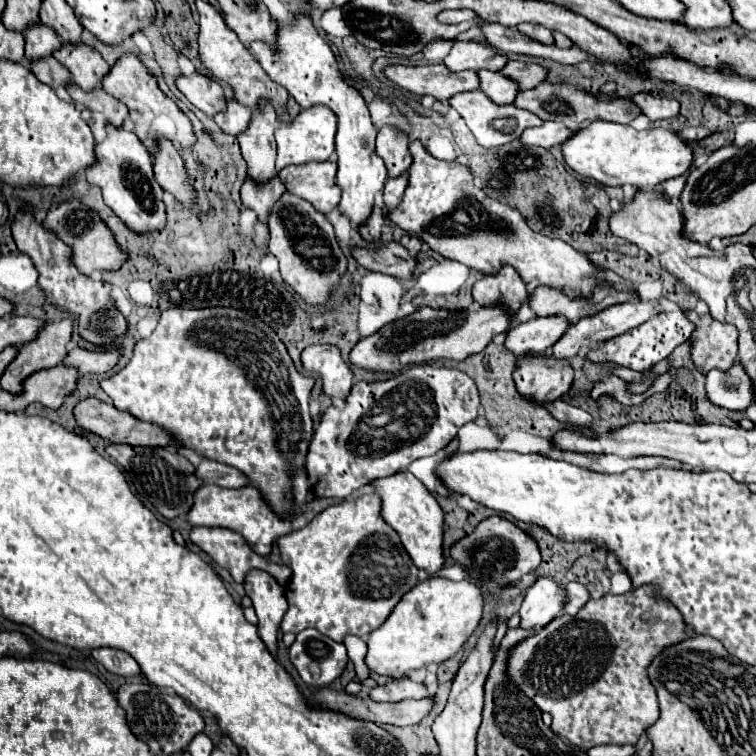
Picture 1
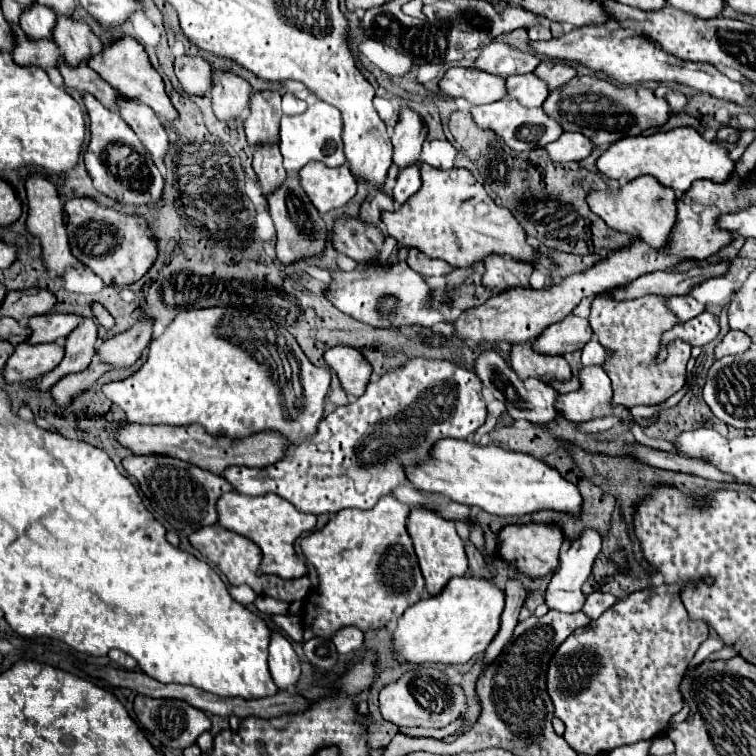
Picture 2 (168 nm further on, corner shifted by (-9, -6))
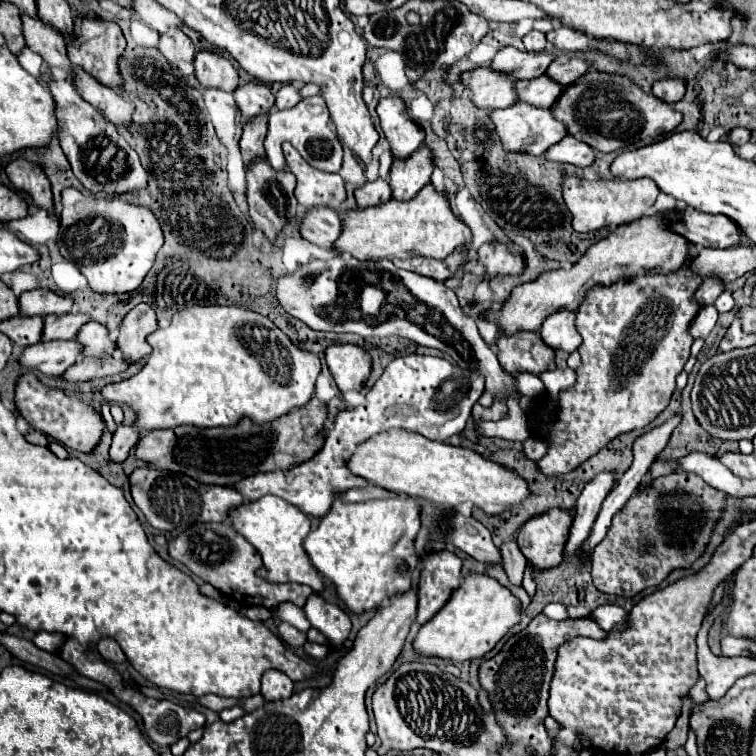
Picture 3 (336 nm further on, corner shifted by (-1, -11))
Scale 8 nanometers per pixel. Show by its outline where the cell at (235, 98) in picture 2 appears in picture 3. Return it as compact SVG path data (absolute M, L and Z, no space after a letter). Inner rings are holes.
M213 52L195 54L195 76L203 88L217 88L223 92L235 92L239 86L237 70L229 60Z

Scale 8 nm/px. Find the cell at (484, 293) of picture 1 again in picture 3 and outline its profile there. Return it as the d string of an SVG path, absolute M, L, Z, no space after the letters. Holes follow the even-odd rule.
M483 244L479 248L479 260L485 266L485 274L495 276L515 276L525 268L525 258L519 252L509 250L505 244Z

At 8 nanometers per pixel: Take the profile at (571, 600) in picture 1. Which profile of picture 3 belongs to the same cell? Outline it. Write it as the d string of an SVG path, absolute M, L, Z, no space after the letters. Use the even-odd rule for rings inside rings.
M601 604L601 606L597 606L597 608L589 614L589 618L591 618L591 620L597 620L597 624L599 624L605 632L609 632L609 628L613 628L613 626L619 624L619 622L621 622L621 628L625 626L627 612L625 612L621 606L617 606L617 604Z

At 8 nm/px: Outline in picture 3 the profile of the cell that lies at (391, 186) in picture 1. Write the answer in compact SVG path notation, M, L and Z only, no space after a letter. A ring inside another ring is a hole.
M421 146L407 160L393 160L391 166L391 190L395 200L411 200L431 178L433 158L431 152Z

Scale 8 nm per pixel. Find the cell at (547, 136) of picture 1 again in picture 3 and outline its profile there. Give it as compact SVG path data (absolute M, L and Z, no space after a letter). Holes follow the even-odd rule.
M567 134L565 140L561 140L561 144L553 144L553 148L545 152L545 158L553 162L565 162L565 164L575 164L579 168L587 168L595 160L595 150L589 148L589 144L575 140L573 136Z

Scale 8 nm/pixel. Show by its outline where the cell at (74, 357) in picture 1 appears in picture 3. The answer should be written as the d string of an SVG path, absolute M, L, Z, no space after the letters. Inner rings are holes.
M139 304L135 306L121 322L119 328L119 338L117 338L117 348L121 356L129 362L137 362L143 356L151 352L151 346L147 344L147 336L157 330L157 320L155 312L149 304Z

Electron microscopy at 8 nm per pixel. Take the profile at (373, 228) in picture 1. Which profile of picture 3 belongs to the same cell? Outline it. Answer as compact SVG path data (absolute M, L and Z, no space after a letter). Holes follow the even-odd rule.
M377 178L375 182L367 182L365 186L355 190L355 200L359 208L369 208L369 206L381 206L391 200L391 188L385 180Z

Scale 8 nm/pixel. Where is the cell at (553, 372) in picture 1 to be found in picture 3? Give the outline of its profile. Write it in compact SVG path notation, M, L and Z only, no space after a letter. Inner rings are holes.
M517 332L497 340L499 364L513 376L521 372L543 374L555 368L555 352L539 338L537 332Z

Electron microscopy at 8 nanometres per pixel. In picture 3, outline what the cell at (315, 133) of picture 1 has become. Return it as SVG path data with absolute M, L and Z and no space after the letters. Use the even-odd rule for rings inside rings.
M321 96L303 98L297 106L289 110L273 110L269 114L269 132L265 138L265 150L267 150L267 160L275 170L287 168L285 156L283 156L283 142L291 142L293 148L305 158L305 162L317 170L323 170L323 172L341 170L343 148L341 148L341 142L337 140L337 134L331 130L329 112Z

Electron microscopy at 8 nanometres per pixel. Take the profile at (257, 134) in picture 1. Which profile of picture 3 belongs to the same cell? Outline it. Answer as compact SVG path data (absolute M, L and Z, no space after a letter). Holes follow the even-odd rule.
M249 82L239 86L235 92L235 102L241 110L241 118L249 120L261 114L269 114L275 106L275 96L271 94L271 90L265 84L257 84L257 82Z

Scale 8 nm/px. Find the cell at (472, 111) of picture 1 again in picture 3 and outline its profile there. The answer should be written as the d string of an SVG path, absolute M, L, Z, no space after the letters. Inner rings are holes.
M515 102L505 110L493 110L489 118L493 120L495 132L501 138L501 144L507 152L527 152L527 154L539 156L567 134L565 124L557 122L549 110L541 110L541 108L529 106L525 102Z

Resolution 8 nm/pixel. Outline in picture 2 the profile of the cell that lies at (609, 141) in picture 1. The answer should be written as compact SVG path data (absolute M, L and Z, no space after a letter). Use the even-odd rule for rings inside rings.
M679 127L665 133L661 131L647 137L645 135L627 137L613 143L597 159L597 169L609 179L617 179L617 181L623 179L623 183L641 175L653 175L665 187L671 187L675 191L687 191L691 183L697 179L725 183L735 171L735 161L729 157L729 151L725 145L703 139L703 135L693 127Z

